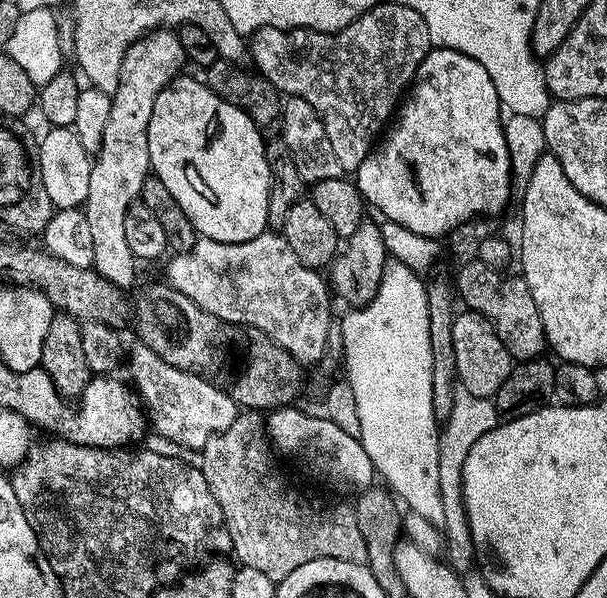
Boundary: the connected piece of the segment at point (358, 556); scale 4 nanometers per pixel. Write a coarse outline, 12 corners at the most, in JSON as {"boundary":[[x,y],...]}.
{"boundary":[[242,410],[200,452],[232,554],[274,581],[368,564],[356,510],[316,507]]}

